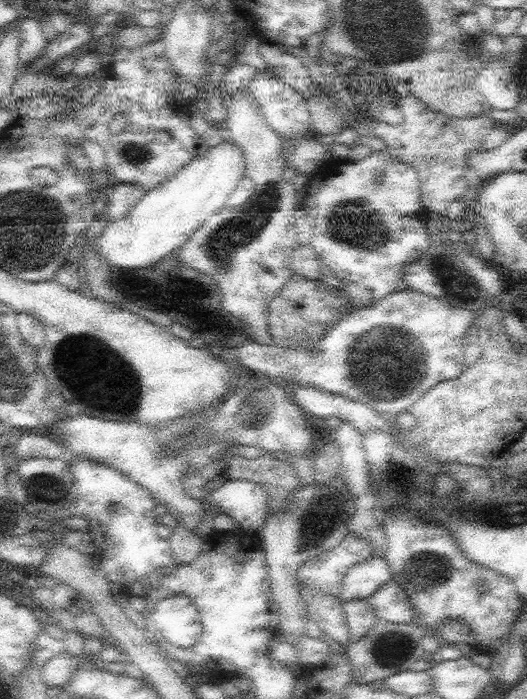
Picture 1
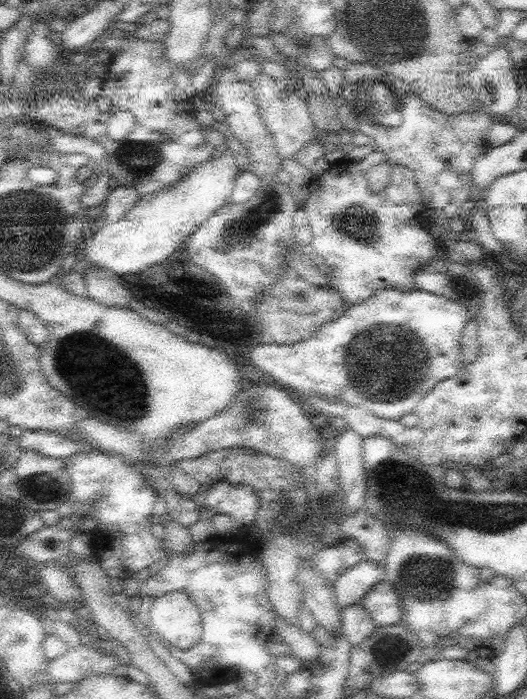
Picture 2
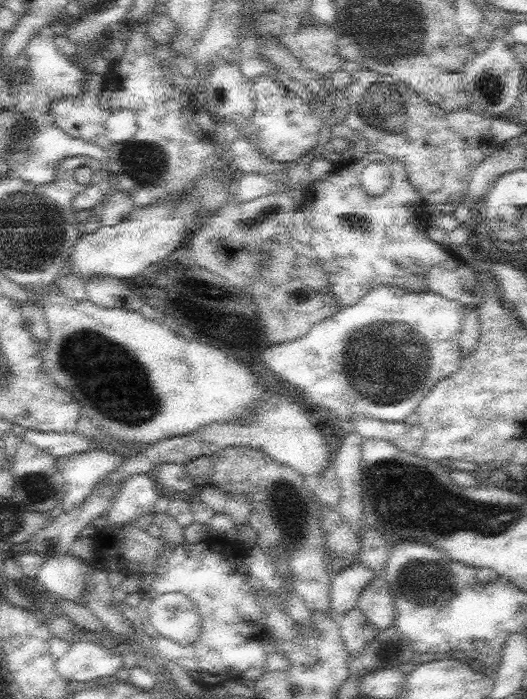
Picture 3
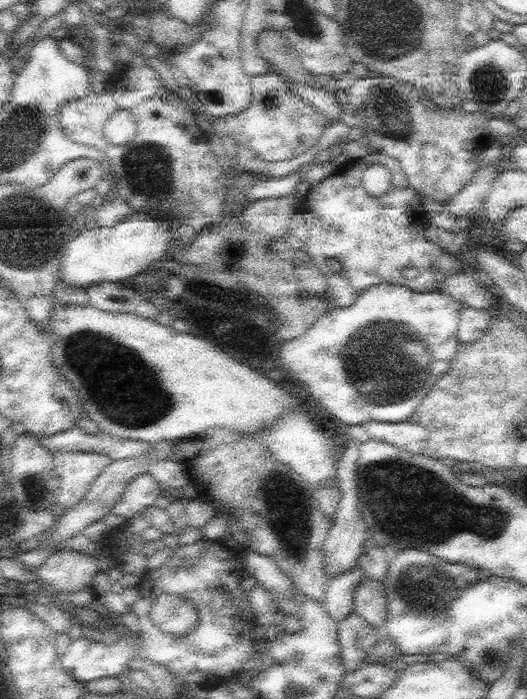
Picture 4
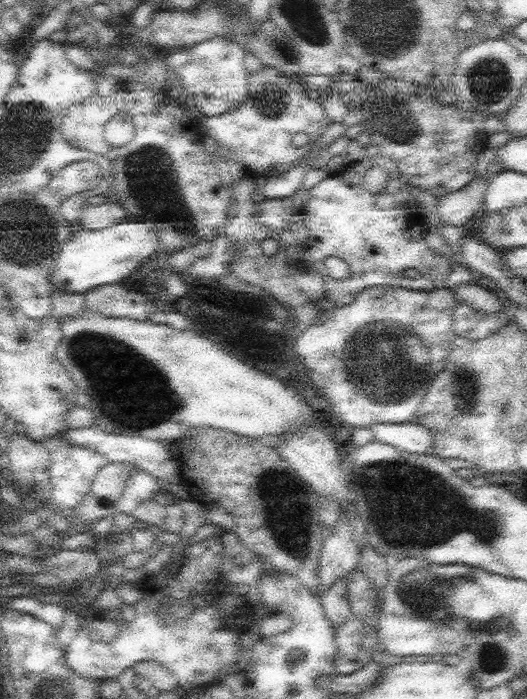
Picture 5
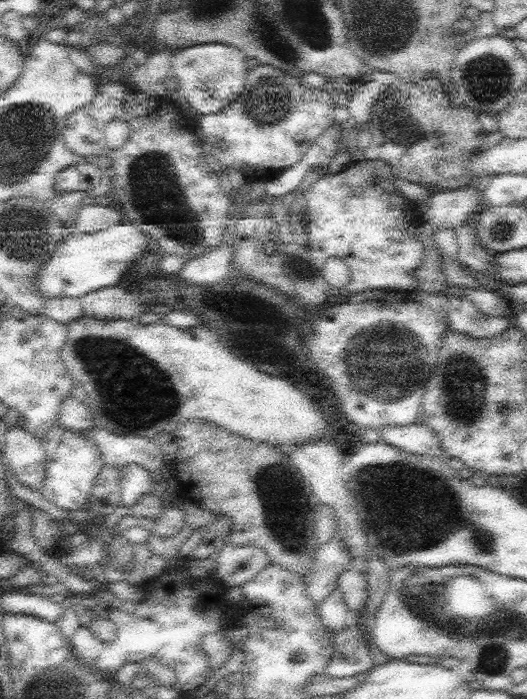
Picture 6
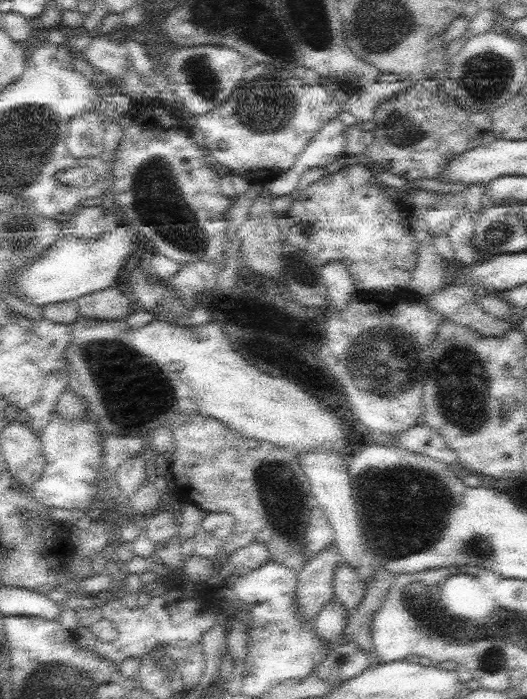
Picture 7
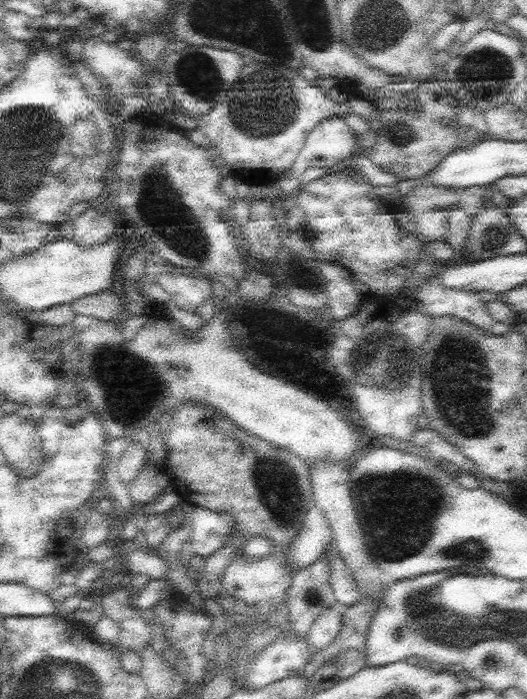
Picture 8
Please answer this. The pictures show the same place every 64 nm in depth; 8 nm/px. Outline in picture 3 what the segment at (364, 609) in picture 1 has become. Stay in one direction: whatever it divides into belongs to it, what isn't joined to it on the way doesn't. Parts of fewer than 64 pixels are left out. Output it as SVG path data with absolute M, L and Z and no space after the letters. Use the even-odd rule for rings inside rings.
M353 608L349 610L349 614L345 614L345 618L339 624L339 632L347 654L347 662L361 656L365 646L377 636L375 628L367 622L365 614L359 608Z

